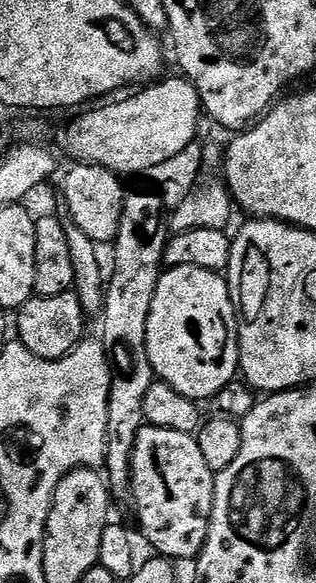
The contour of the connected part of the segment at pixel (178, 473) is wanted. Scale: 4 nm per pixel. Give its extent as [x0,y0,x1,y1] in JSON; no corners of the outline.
[130,425,216,561]

